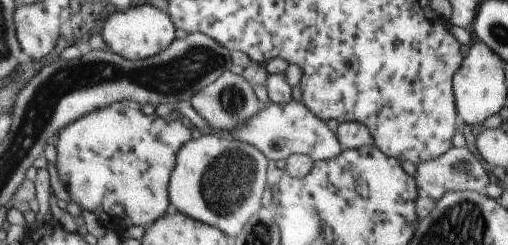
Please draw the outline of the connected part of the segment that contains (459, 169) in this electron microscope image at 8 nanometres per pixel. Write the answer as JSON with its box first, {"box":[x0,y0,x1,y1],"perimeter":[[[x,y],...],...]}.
{"box":[414,147,490,219],"perimeter":[[[456,147],[448,150],[440,158],[429,160],[417,165],[414,175],[419,195],[417,198],[417,215],[420,219],[425,219],[432,210],[435,209],[437,202],[450,191],[476,191],[480,194],[487,194],[487,186],[490,184],[488,172],[480,159],[467,147]]]}

